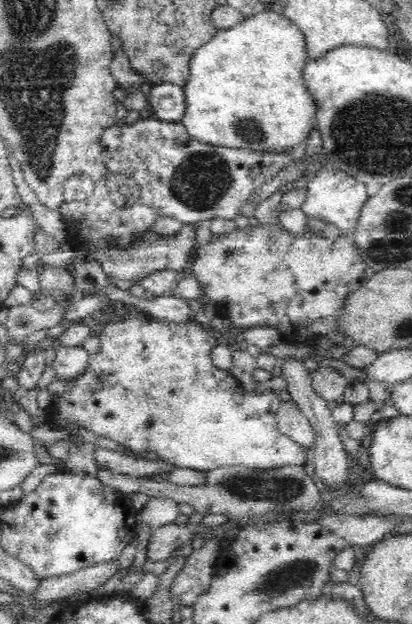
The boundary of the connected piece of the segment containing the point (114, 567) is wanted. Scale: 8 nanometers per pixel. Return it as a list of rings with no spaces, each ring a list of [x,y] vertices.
[[[113,558],[98,564],[92,564],[64,577],[55,577],[42,580],[40,592],[29,594],[29,598],[42,601],[50,601],[76,594],[94,592],[108,580],[114,579],[122,571],[122,560]]]

